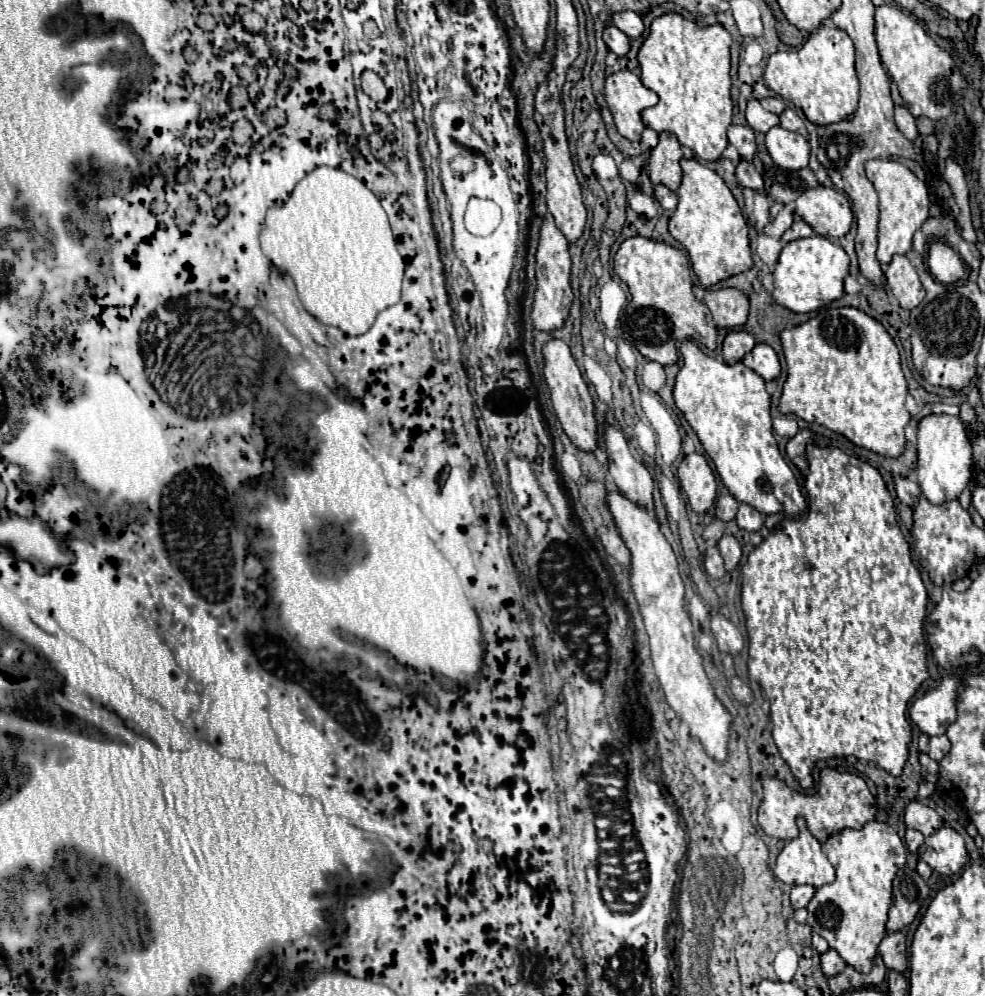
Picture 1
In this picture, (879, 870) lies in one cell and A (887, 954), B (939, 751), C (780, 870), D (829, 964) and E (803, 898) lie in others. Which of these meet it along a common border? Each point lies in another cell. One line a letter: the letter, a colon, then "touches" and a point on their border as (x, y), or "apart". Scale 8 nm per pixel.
A: touches (880, 942)
B: apart
C: touches (830, 863)
D: touches (839, 955)
E: touches (811, 899)

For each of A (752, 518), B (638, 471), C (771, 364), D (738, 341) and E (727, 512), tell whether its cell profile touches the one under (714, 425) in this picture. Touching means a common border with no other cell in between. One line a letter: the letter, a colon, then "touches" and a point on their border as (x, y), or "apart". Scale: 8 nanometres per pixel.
A: touches (753, 506)
B: apart
C: touches (755, 371)
D: touches (729, 363)
E: touches (734, 497)

